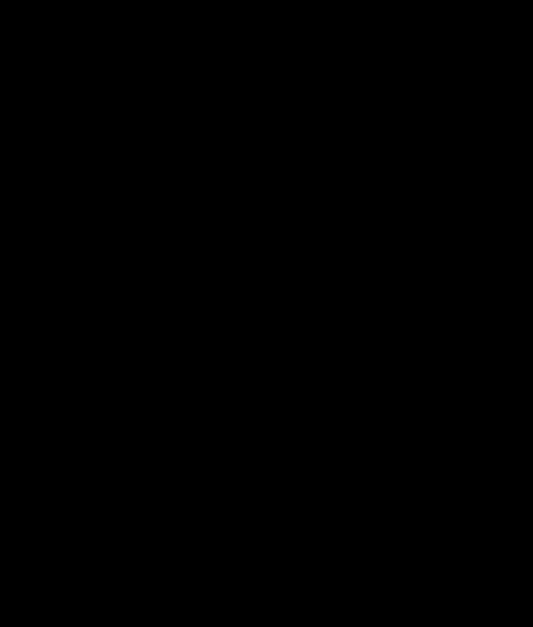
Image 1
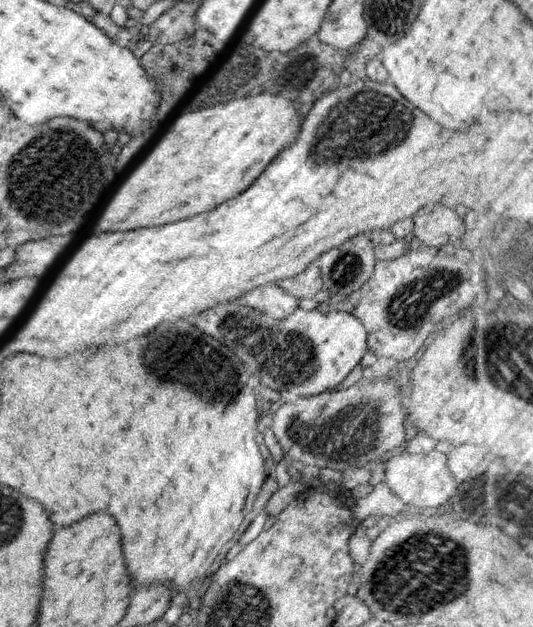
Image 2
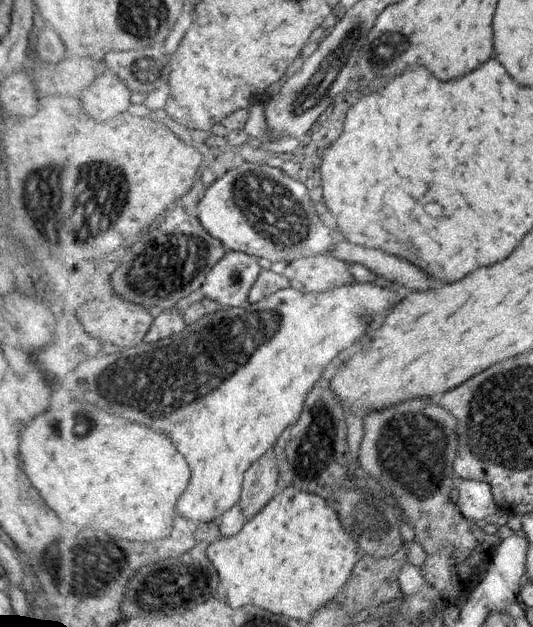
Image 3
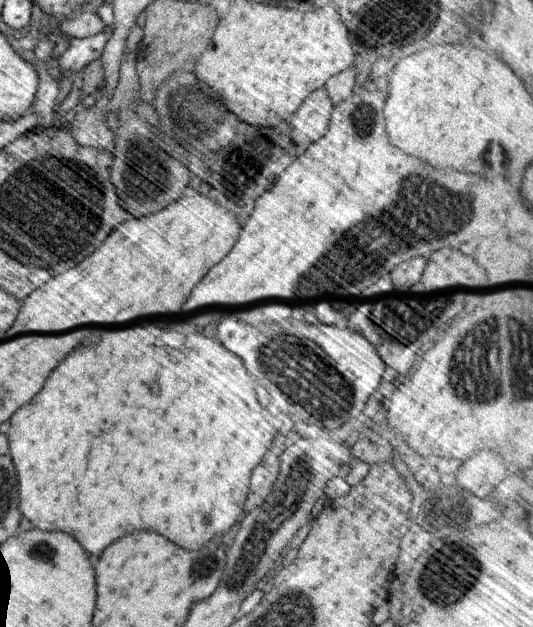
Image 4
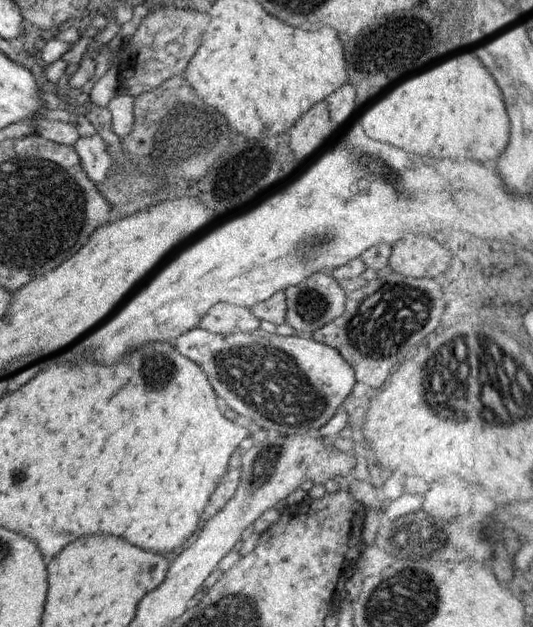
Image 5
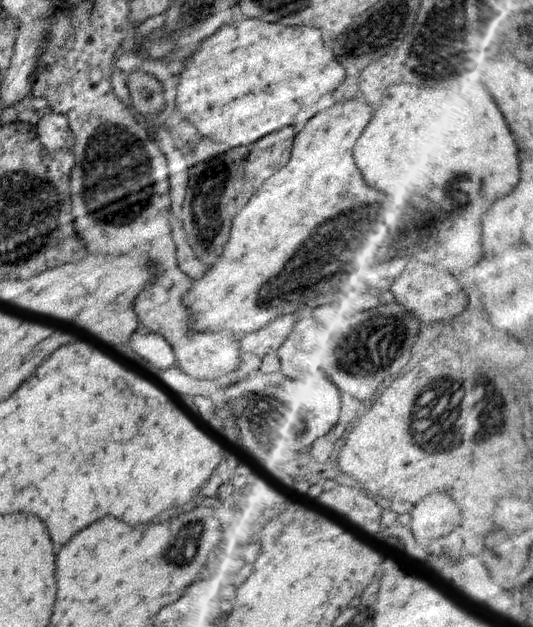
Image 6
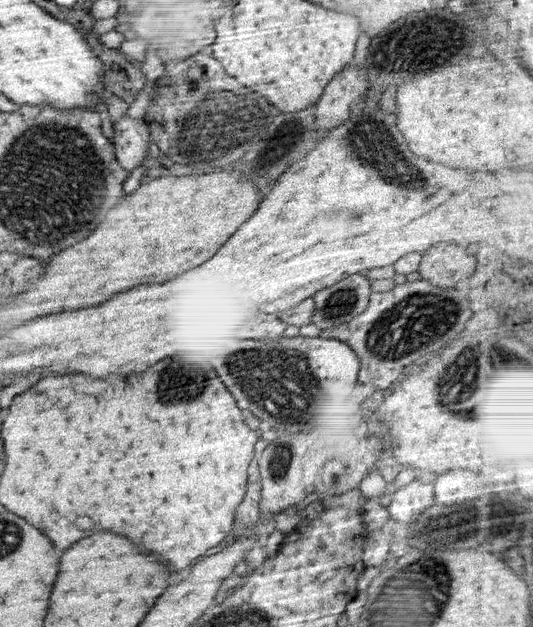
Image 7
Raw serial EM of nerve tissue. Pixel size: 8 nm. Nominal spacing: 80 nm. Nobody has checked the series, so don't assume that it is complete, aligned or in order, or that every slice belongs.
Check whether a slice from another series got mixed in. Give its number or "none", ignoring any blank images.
none

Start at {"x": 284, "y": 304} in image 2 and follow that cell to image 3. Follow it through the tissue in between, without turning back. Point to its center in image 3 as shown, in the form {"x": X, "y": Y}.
{"x": 319, "y": 272}

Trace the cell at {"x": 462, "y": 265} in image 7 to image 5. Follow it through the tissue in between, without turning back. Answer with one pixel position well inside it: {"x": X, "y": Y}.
{"x": 415, "y": 256}

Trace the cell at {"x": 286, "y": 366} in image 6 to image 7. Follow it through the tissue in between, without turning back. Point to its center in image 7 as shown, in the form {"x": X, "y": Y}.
{"x": 338, "y": 304}

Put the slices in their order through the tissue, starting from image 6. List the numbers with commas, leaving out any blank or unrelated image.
6, 3, 4, 5, 7, 2

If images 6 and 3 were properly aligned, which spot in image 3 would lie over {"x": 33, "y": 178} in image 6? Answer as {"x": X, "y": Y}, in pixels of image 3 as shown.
{"x": 500, "y": 456}

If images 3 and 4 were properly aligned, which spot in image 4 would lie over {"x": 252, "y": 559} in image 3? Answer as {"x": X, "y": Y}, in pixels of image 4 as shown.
{"x": 311, "y": 56}

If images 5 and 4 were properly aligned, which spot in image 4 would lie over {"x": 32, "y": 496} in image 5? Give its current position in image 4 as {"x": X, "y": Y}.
{"x": 72, "y": 496}

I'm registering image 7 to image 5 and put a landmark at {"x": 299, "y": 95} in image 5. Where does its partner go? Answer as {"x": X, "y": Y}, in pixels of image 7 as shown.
{"x": 318, "y": 78}

